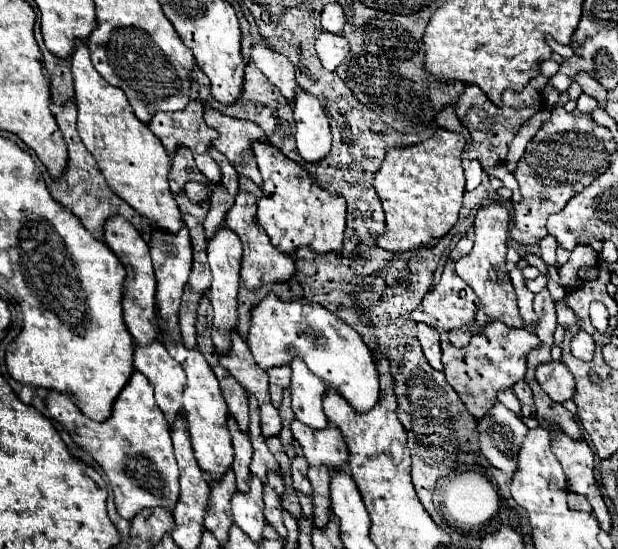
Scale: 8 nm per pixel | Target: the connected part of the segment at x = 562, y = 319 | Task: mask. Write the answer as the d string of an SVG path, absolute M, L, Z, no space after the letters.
M563 300L557 304L557 320L559 320L559 324L561 324L563 328L569 328L569 326L573 326L573 324L579 322L579 320L575 318L575 314L571 314L571 310L567 310L567 306L565 306Z

